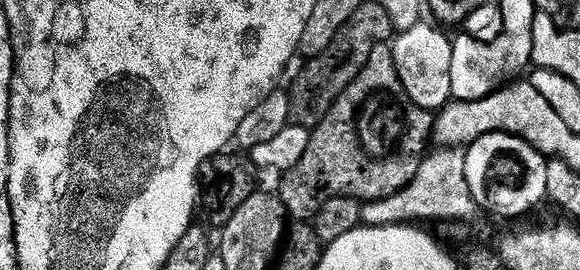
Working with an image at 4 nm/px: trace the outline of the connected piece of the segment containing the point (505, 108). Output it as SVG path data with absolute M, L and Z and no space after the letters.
M532 82L515 83L481 101L471 103L465 101L461 103L450 102L449 105L440 110L434 120L432 140L438 148L464 148L470 146L476 139L485 136L487 133L508 133L525 140L534 149L541 152L541 145L545 145L545 141L541 141L541 133L545 133L545 125L549 125L549 113L555 113L555 109L535 89Z

